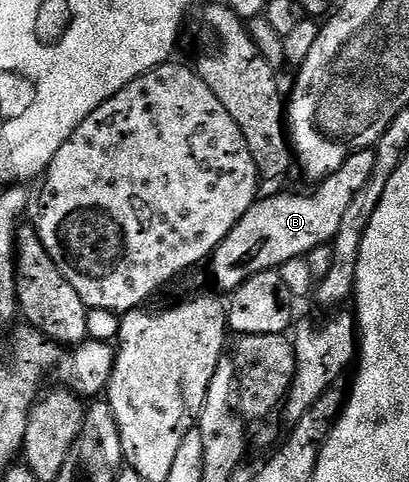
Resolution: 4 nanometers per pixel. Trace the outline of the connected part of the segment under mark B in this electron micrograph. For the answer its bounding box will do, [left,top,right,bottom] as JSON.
[210,148,376,294]

